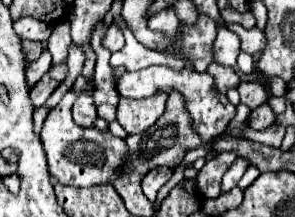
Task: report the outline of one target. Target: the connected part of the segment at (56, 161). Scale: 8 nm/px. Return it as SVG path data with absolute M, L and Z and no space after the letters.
M78 76L74 86L60 100L60 104L48 112L44 126L42 126L40 140L44 144L44 152L48 158L50 176L54 182L60 182L66 186L84 186L86 188L86 186L94 186L94 184L110 184L110 182L114 182L126 174L124 166L130 162L130 152L128 152L128 156L118 156L118 154L126 152L128 146L124 140L112 136L112 134L104 134L96 128L86 130L86 128L74 126L72 104L80 96L78 90L86 90L86 94L92 96L94 94L94 82L84 78L84 76Z

